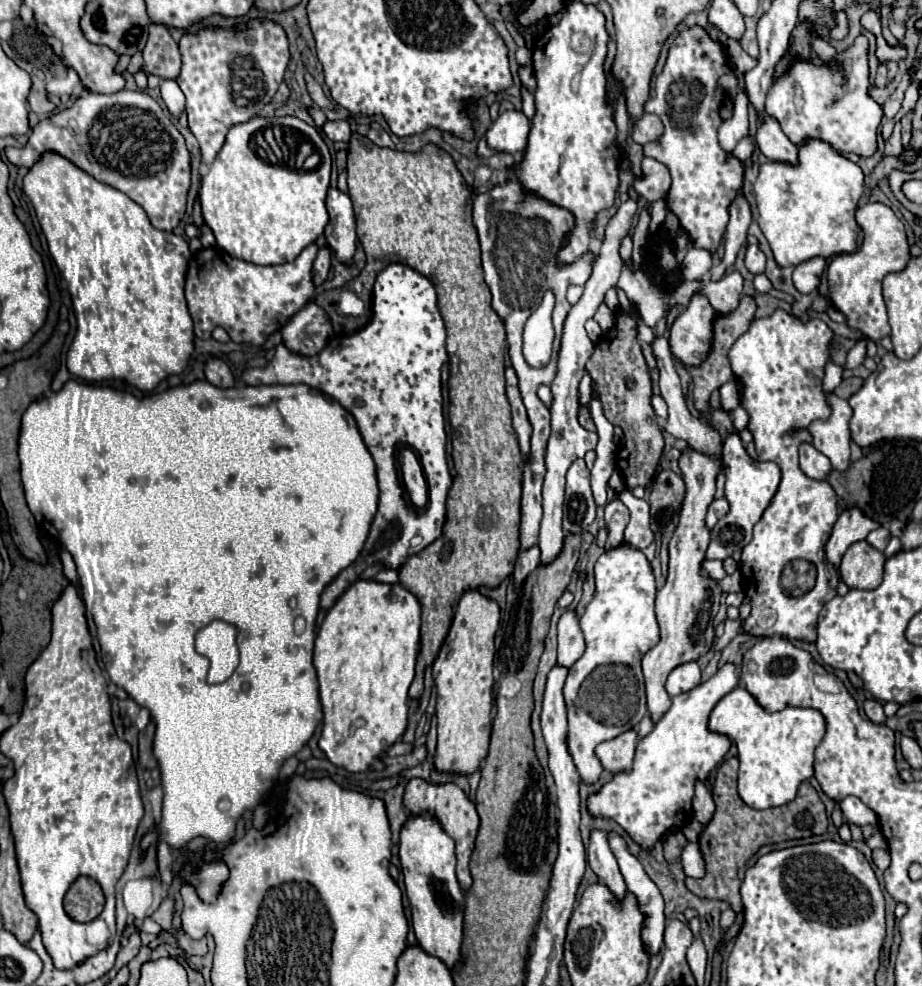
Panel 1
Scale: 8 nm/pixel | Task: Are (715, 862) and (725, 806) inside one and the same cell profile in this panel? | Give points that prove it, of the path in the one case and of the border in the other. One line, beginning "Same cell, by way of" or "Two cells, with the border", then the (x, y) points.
Same cell, by way of (716, 834)

